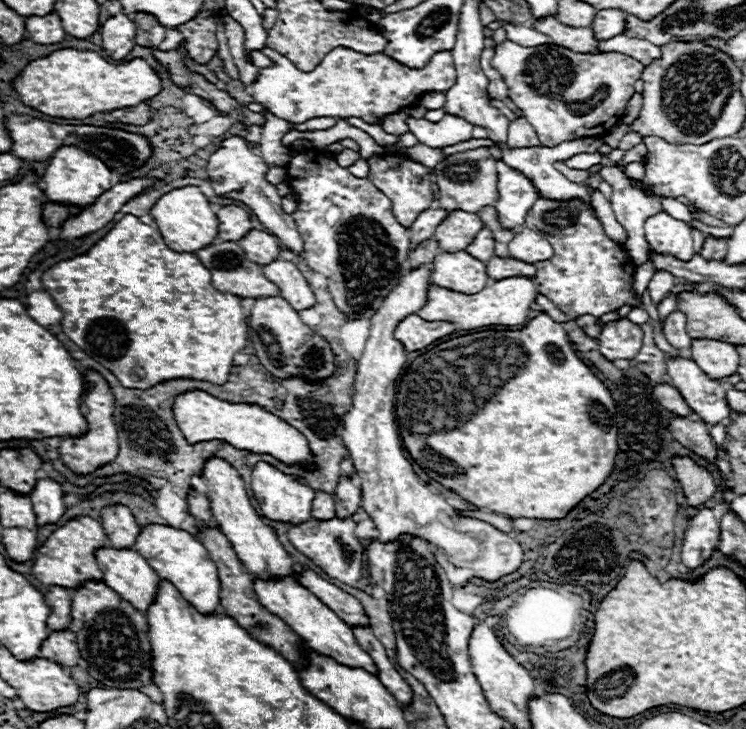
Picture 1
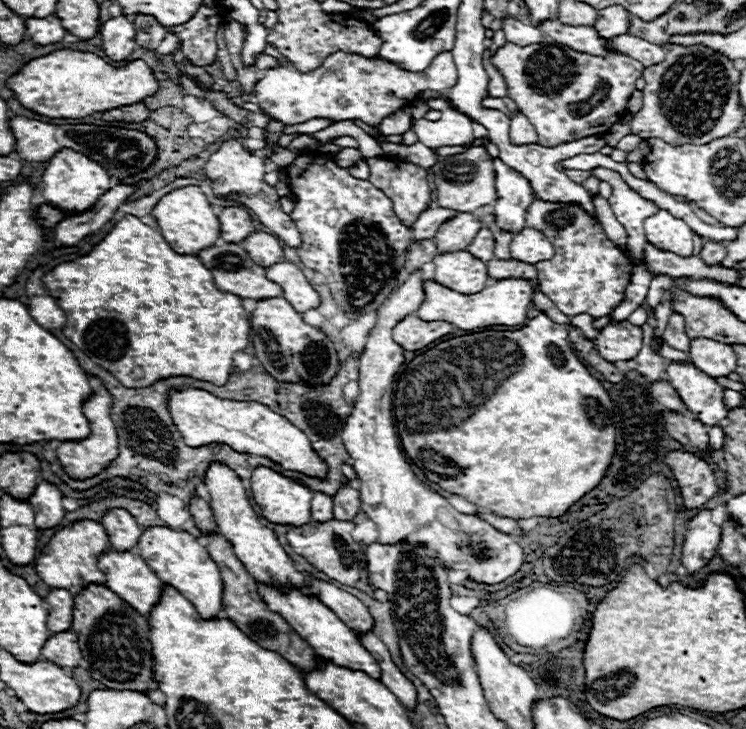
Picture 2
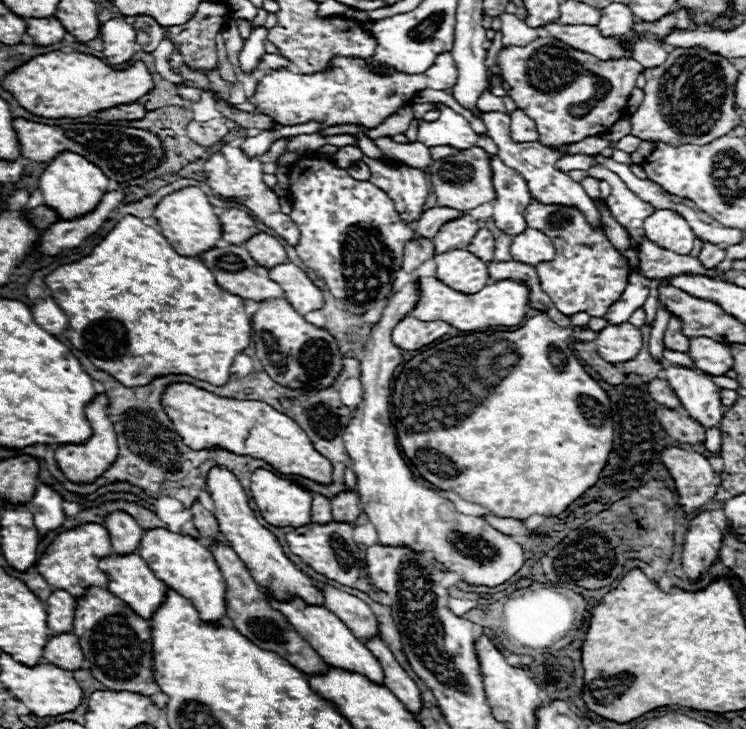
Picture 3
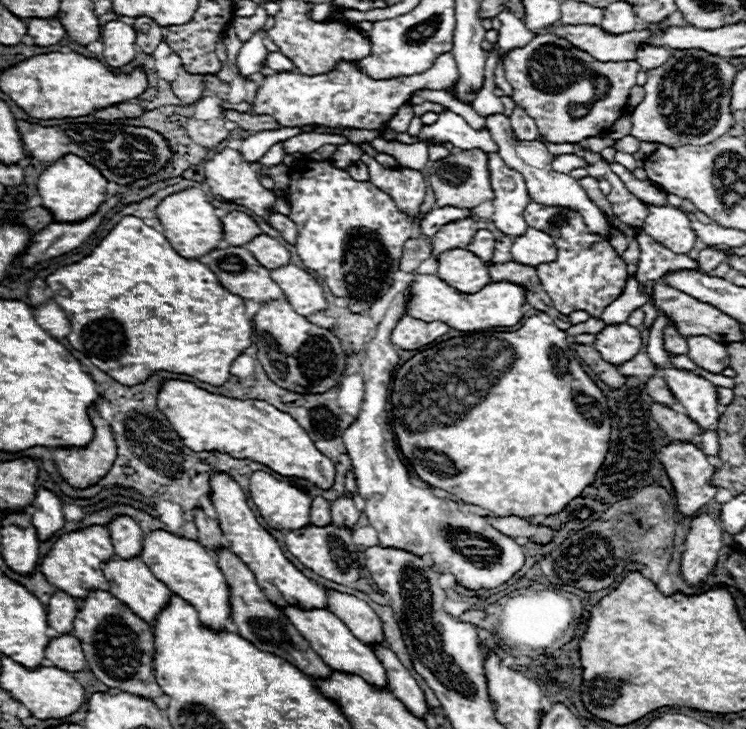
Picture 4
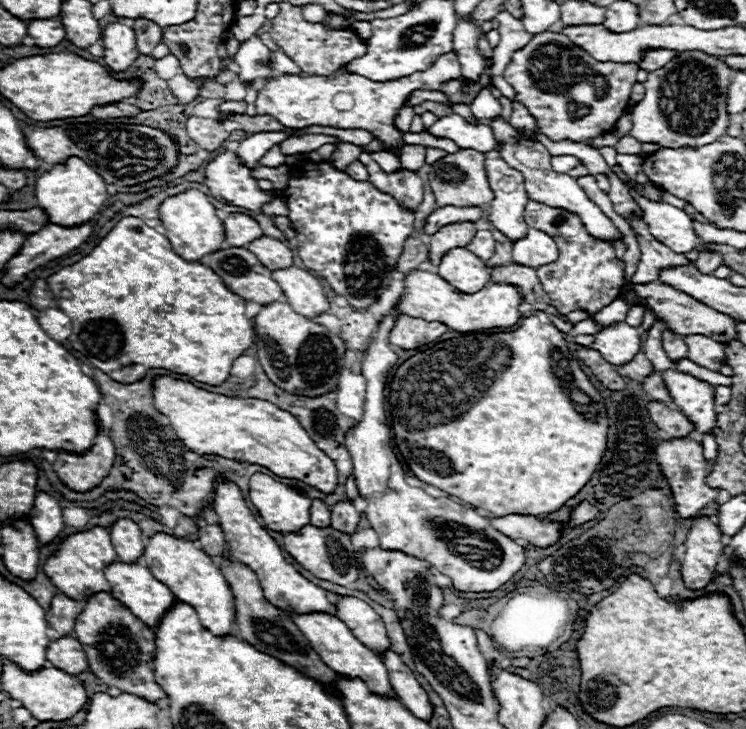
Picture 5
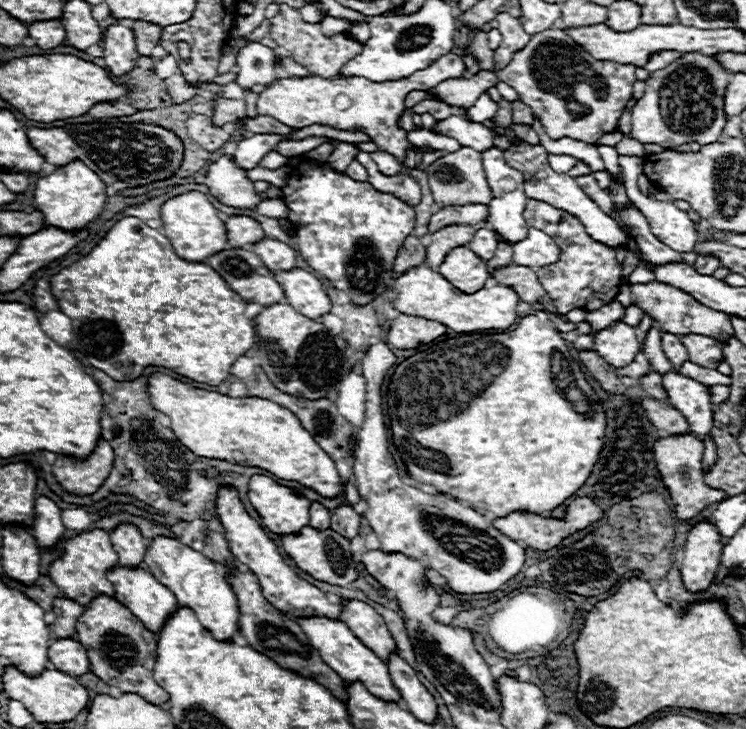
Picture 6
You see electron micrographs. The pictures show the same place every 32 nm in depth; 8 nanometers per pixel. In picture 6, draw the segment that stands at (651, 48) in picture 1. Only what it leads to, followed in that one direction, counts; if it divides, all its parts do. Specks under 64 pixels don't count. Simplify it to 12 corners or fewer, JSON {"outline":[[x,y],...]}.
{"outline":[[662,50],[650,56],[644,70],[656,72],[678,60],[672,52]]}

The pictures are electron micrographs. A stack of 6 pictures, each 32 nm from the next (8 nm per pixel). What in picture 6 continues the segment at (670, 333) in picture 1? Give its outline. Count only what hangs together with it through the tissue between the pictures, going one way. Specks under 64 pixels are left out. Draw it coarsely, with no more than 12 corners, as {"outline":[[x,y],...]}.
{"outline":[[662,334],[662,350],[674,370],[688,360],[678,334]]}

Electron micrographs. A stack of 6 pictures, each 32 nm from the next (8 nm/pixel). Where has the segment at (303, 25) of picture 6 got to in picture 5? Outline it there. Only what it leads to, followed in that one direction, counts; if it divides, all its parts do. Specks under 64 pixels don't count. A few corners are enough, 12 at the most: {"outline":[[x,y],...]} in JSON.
{"outline":[[280,2],[268,34],[304,74],[366,54],[354,30],[326,28]]}

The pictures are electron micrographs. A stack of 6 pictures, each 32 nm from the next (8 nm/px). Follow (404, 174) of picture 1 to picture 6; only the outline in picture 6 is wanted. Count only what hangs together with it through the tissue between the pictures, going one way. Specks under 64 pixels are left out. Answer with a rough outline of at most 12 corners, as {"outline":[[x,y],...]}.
{"outline":[[368,152],[356,160],[378,192],[390,192],[412,208],[422,200],[420,184],[408,174],[384,176]]}

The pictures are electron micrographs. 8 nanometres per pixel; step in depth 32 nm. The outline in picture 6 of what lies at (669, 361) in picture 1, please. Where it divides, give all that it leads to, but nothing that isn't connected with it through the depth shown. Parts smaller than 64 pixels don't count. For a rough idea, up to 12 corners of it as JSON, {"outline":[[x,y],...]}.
{"outline":[[666,372],[668,402],[686,416],[690,432],[714,426],[710,386]]}

